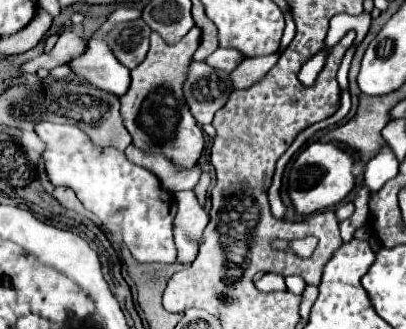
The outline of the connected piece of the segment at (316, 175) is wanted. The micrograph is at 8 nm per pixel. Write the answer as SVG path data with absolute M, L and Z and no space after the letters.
M313 143L305 151L301 151L299 157L289 167L285 179L285 191L295 209L295 215L311 215L329 209L337 205L345 195L349 195L351 189L355 187L355 175L351 171L353 165L355 157L335 145Z

